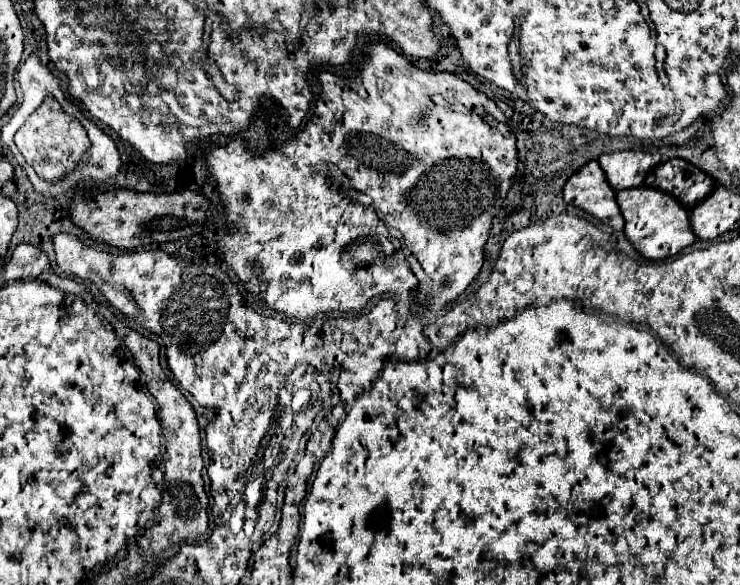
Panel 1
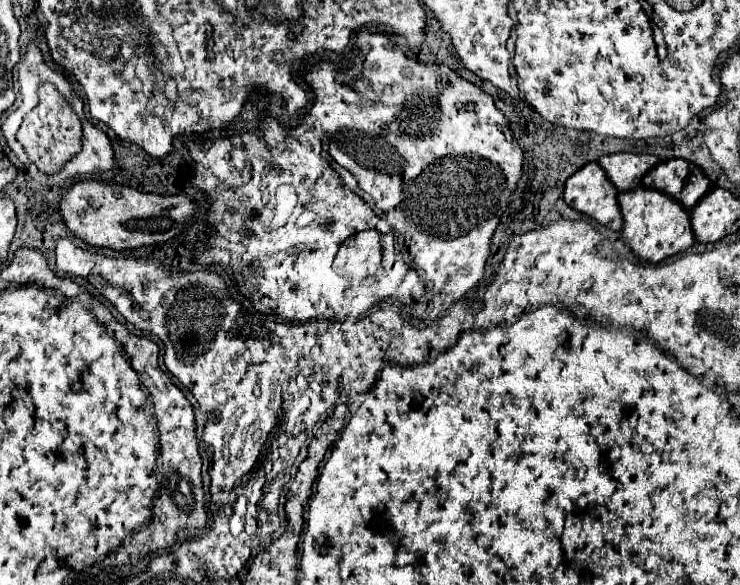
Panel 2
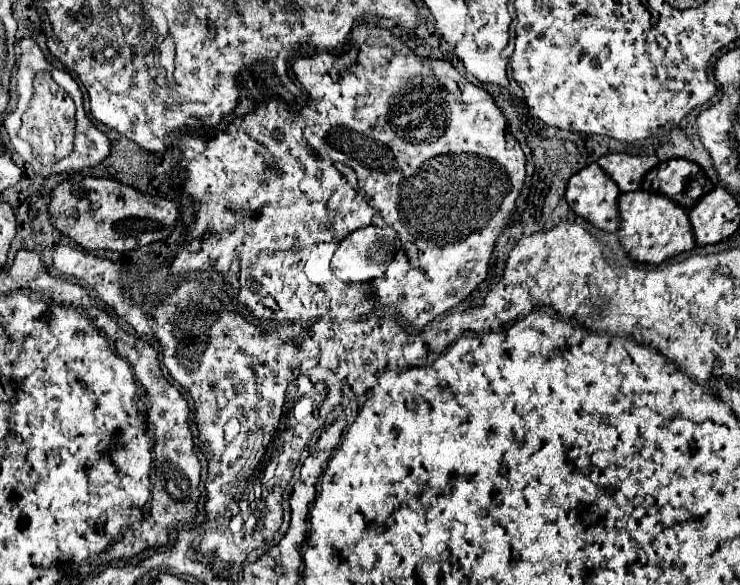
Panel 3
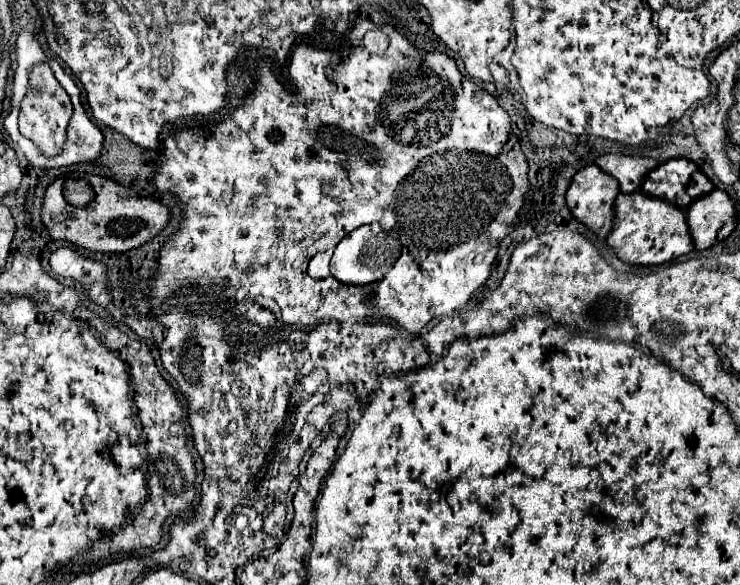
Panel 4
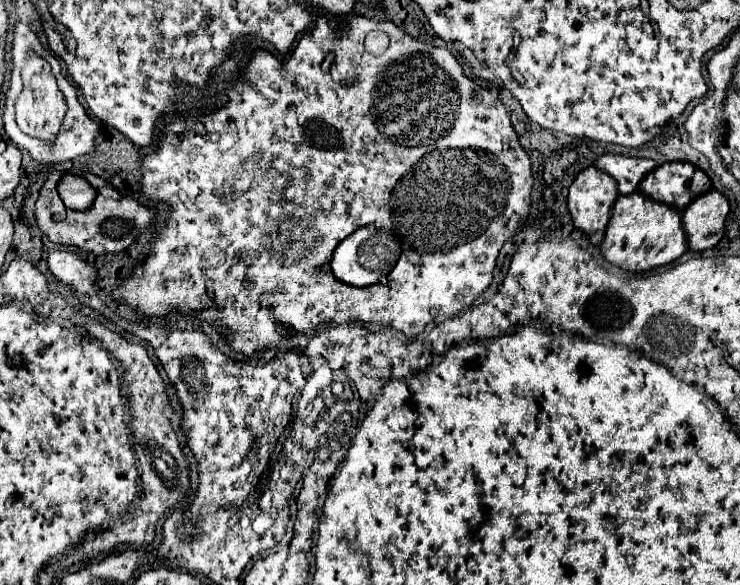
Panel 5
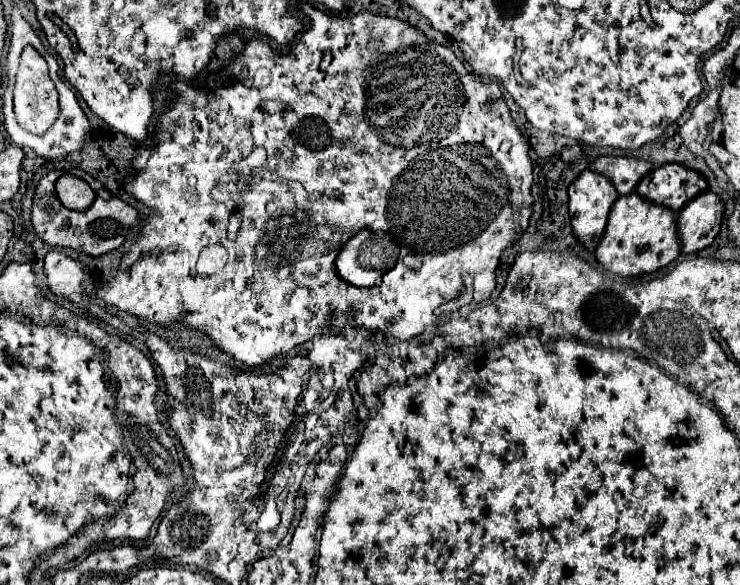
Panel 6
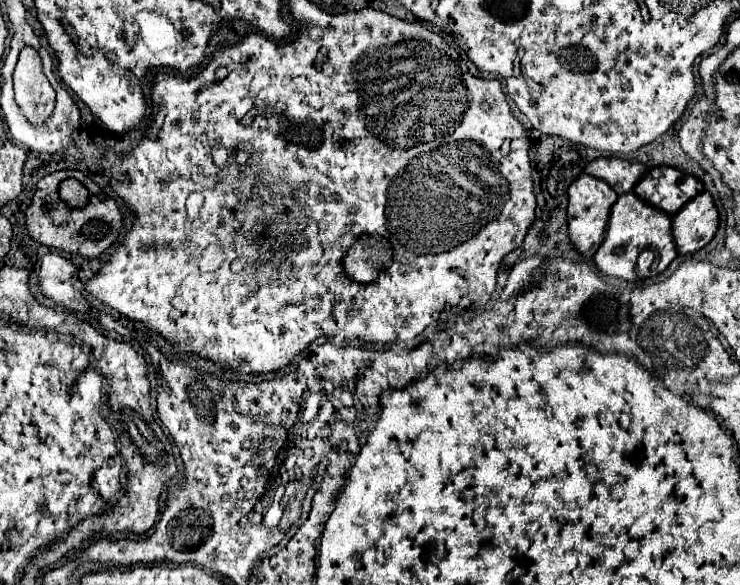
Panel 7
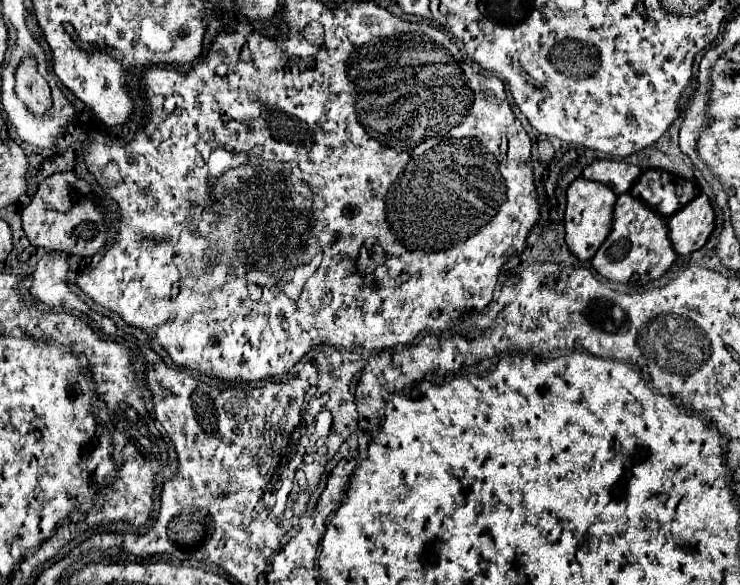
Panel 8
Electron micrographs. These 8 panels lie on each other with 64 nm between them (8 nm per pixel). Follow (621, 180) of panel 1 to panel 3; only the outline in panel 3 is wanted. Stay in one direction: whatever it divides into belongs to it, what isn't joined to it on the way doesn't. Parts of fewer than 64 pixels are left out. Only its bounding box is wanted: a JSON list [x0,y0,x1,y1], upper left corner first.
[598,154,658,192]

